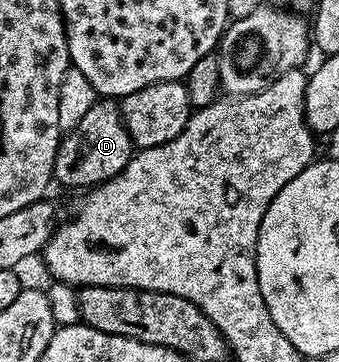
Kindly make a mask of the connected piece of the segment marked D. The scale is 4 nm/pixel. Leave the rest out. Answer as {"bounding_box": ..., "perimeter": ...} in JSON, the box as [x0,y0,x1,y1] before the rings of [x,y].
{"bounding_box":[52,96,133,186],"perimeter":[[[100,96],[87,110],[86,116],[82,116],[82,120],[75,122],[61,137],[52,177],[64,186],[101,186],[103,182],[118,176],[122,168],[130,164],[133,156],[132,137],[130,132],[126,132],[126,124],[120,115],[119,101]]]}

